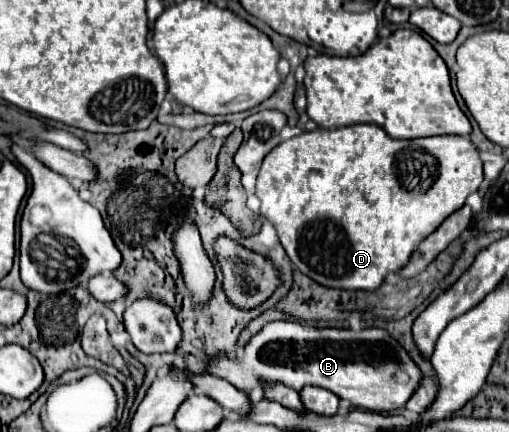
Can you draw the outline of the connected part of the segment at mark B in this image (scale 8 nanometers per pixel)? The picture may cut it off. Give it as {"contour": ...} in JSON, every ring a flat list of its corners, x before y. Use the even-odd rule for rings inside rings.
{"contour":[[273,321,251,337,241,357,227,357,225,353,209,355,205,369,209,375,227,379,245,393,265,389,271,383,281,383,285,387,293,387,295,391,301,391,305,385,317,385,333,391,341,399,347,399,357,409,379,413,399,409,407,403,405,409,419,415,419,411,435,399,437,389,431,377,423,375,421,379,421,371,409,359,405,349,401,349,387,331,375,327,359,331,315,329,297,321]]}

